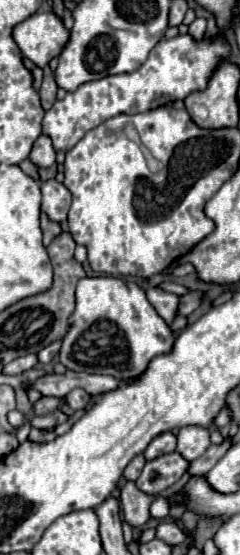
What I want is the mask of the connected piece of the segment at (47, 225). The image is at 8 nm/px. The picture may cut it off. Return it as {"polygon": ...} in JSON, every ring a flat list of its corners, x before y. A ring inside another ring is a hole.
{"polygon":[[42,214,42,232,44,232,44,244,48,246,60,232,62,232,62,228,60,228,60,224,58,222,52,222,46,214]]}

